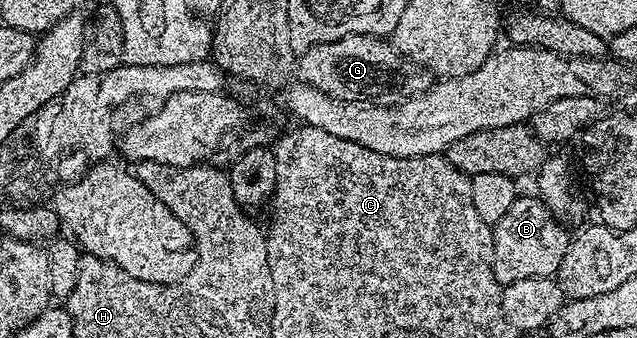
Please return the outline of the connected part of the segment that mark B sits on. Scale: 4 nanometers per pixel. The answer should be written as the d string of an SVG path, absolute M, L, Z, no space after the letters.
M519 195L508 207L504 219L492 226L492 271L501 286L516 283L516 279L554 277L572 240L571 230L537 196Z

